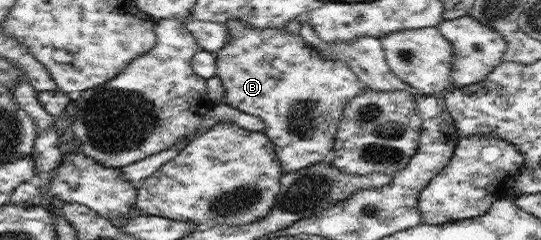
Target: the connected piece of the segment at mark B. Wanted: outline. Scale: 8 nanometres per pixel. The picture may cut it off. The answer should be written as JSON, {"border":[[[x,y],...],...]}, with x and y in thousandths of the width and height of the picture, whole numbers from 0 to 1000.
{"border":[[[444,79],[420,83],[416,104],[429,150],[418,192],[397,221],[397,313],[409,333],[416,383],[412,425],[486,500],[488,554],[506,604],[523,729],[606,663],[638,450],[671,383],[673,354],[654,296],[634,250],[601,246],[584,204],[562,183],[555,142],[536,142],[529,108],[473,125]]]}

